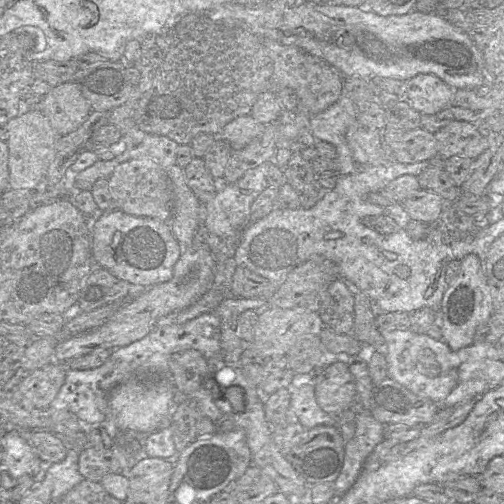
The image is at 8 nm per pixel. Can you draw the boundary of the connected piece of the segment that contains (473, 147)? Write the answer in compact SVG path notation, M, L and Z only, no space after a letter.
M457 119L434 133L434 136L438 156L445 160L453 156L474 160L490 146L489 140L480 134L473 123Z

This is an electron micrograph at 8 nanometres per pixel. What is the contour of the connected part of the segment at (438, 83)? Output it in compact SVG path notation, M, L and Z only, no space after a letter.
M418 74L406 81L406 102L421 115L433 115L446 109L454 89L434 74Z

